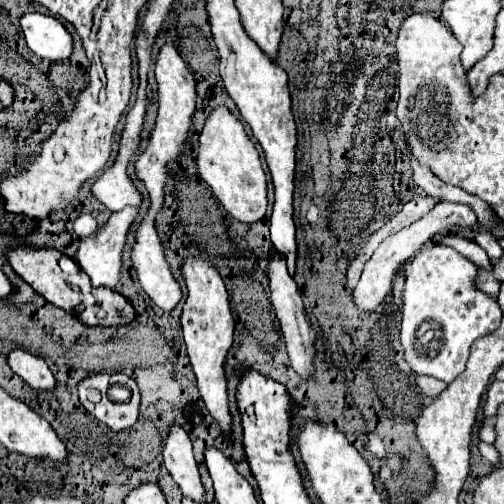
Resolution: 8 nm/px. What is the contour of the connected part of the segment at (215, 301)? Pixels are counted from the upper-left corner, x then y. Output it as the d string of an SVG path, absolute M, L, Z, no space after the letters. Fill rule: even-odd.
M193 257L183 259L181 275L187 283L187 299L181 311L181 329L183 329L183 337L187 345L187 355L197 375L197 387L199 387L201 399L205 401L215 421L221 425L223 433L229 433L231 415L229 415L229 401L227 401L227 389L225 389L227 379L225 379L223 363L225 363L229 347L233 345L235 321L229 309L229 297L225 291L225 283L211 263L193 259Z

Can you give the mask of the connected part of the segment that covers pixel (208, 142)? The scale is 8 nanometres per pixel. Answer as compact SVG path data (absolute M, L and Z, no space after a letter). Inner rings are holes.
M219 105L207 115L197 143L197 173L211 187L225 211L241 223L261 221L267 209L267 177L243 123L225 105Z

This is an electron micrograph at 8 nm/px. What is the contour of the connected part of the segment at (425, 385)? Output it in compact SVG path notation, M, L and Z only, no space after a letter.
M417 377L417 385L429 397L437 397L447 387L447 383L443 383L443 381L435 379L435 377Z

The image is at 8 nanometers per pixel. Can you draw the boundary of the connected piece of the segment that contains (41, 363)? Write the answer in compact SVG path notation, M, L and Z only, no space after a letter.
M13 349L7 355L7 363L13 369L13 373L17 373L33 389L45 389L45 391L55 389L55 377L49 371L43 357L31 355L29 351L23 349Z

